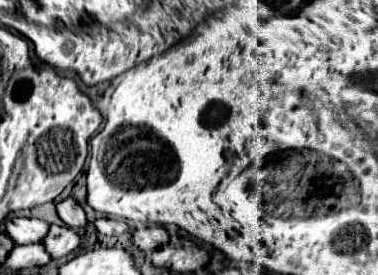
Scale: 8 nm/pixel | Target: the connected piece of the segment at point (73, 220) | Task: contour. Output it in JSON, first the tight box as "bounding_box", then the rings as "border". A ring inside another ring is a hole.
{"bounding_box":[58,198,88,228],"border":[[[66,198],[58,204],[58,216],[70,226],[70,228],[82,228],[86,226],[88,218],[84,208],[74,200],[74,198]]]}

